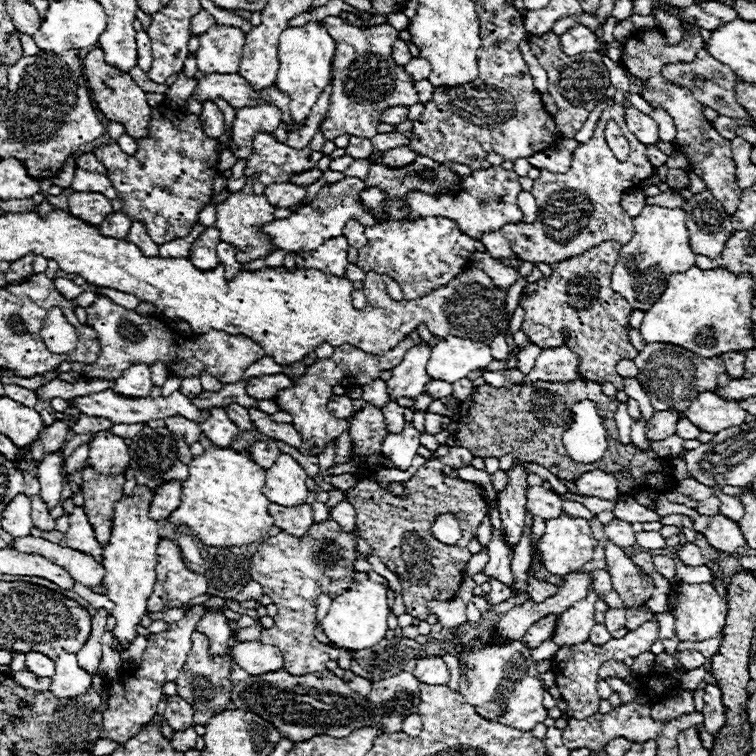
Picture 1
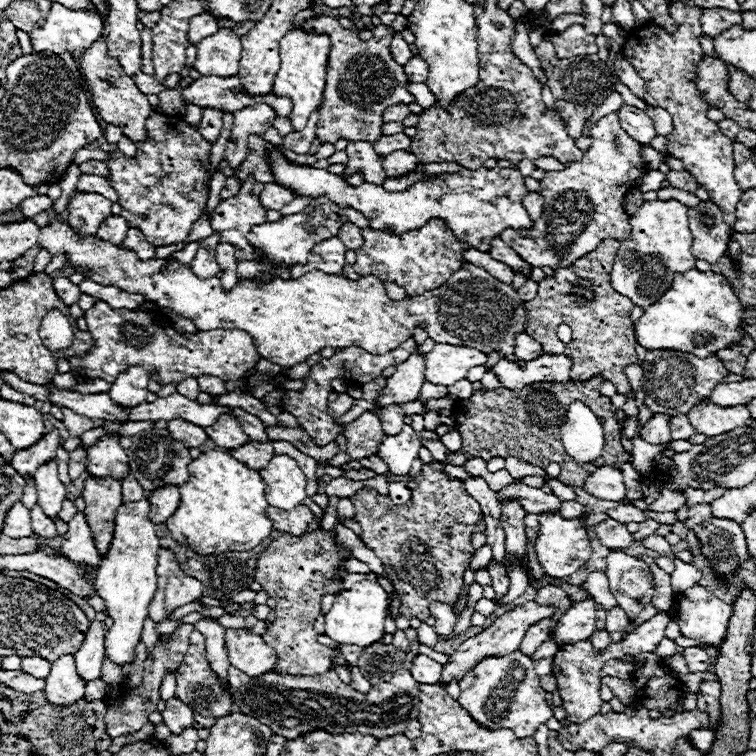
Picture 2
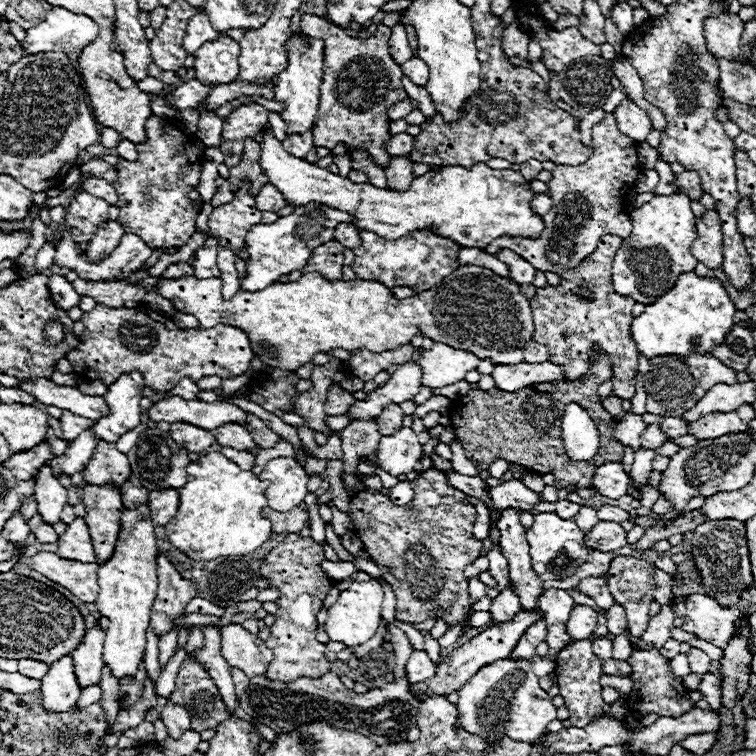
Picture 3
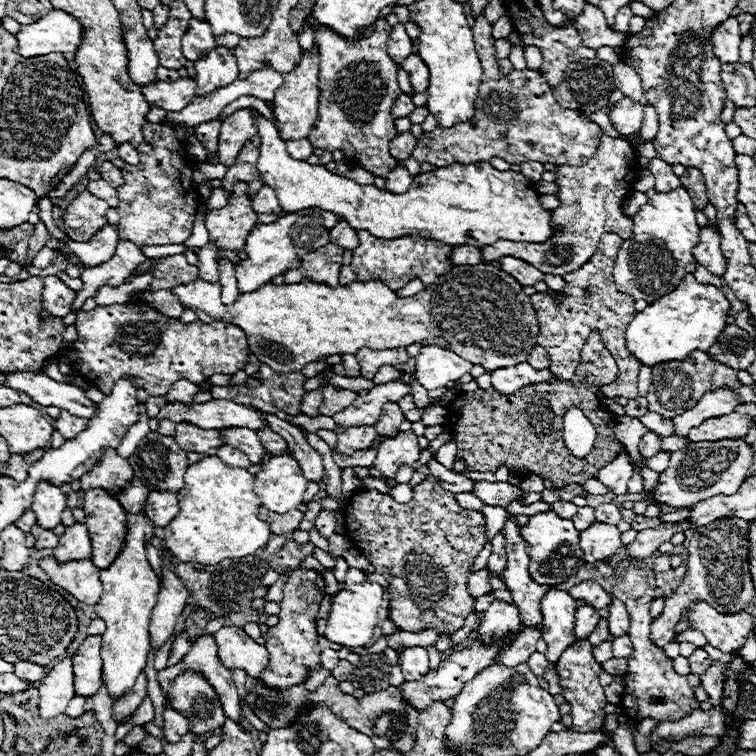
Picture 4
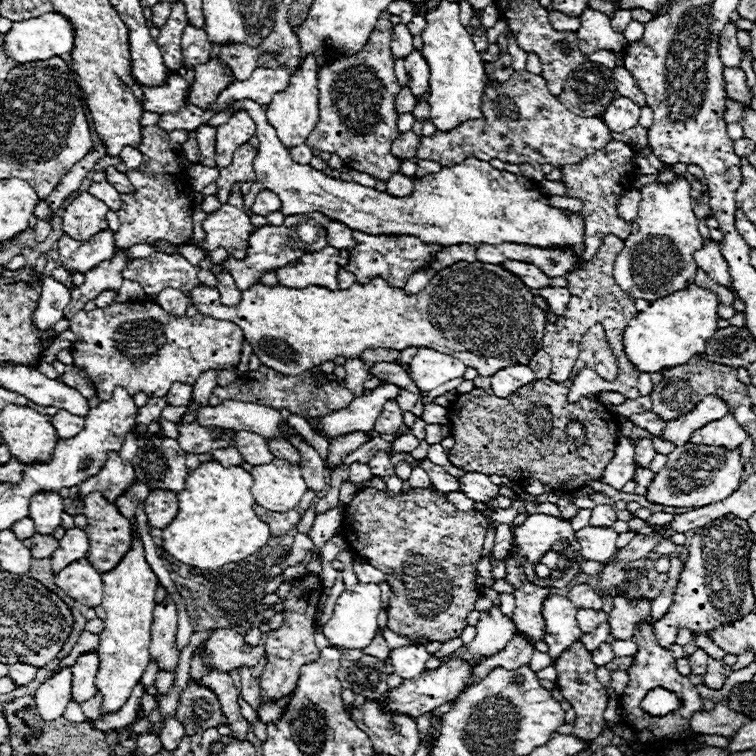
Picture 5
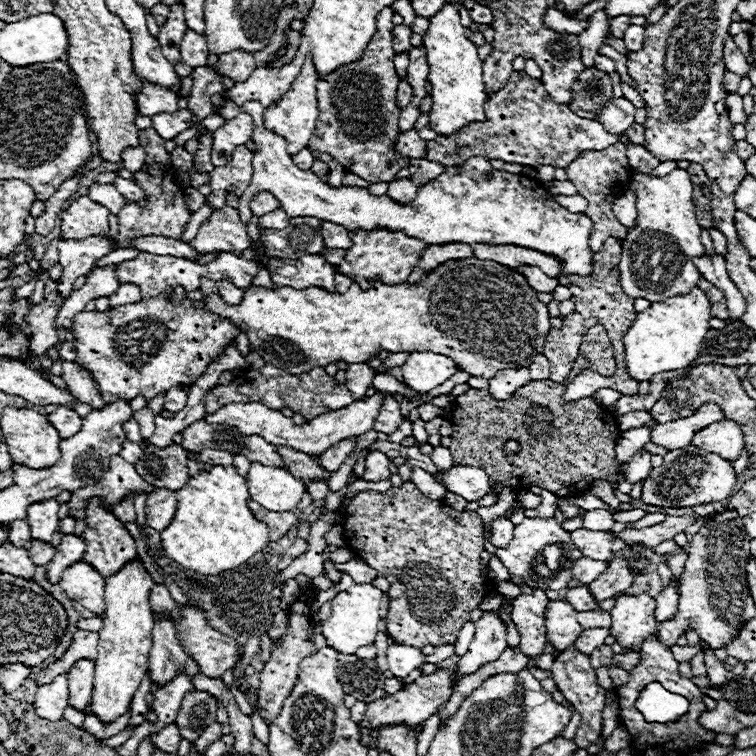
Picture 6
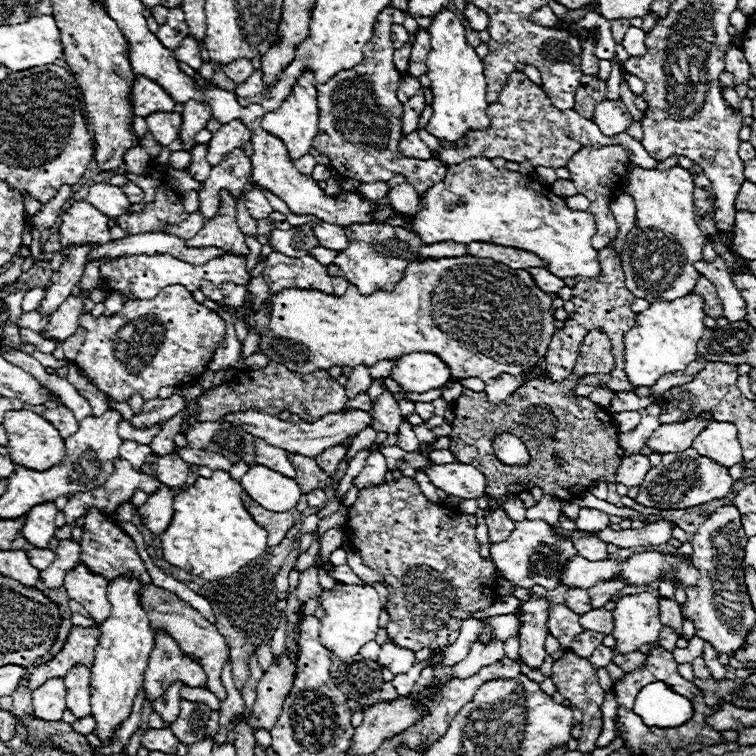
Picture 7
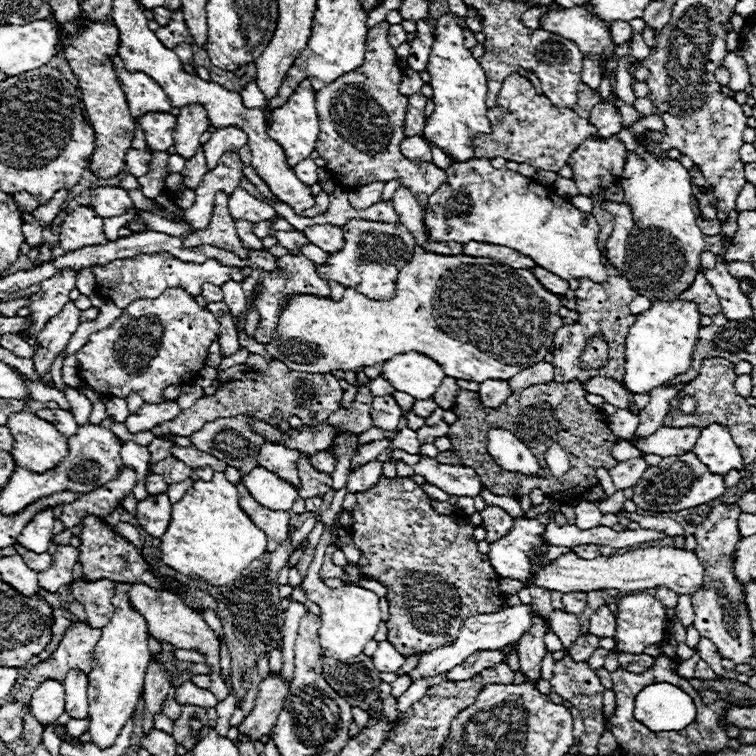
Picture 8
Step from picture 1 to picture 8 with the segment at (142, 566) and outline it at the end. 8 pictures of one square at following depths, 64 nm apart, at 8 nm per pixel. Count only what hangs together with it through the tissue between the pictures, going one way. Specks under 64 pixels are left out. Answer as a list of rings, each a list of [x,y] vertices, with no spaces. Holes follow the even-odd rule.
[[[128,584],[116,586],[116,596],[112,598],[114,604],[114,616],[112,620],[102,626],[100,642],[94,646],[92,656],[92,670],[88,674],[88,712],[90,712],[90,736],[92,742],[106,750],[110,748],[124,724],[134,716],[136,706],[142,698],[144,688],[144,676],[150,664],[150,650],[148,650],[148,628],[146,620],[132,610],[128,602]]]

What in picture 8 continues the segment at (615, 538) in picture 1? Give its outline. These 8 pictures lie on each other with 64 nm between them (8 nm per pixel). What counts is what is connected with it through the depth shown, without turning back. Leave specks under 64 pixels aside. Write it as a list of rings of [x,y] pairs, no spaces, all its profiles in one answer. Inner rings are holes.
[[[582,544],[582,546],[576,546],[572,552],[576,552],[580,558],[592,560],[592,558],[600,556],[600,546],[596,546],[596,544]]]

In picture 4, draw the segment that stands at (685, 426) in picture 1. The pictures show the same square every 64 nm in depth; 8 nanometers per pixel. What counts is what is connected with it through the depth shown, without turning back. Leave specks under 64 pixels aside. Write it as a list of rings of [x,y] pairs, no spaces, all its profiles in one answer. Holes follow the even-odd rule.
[[[648,412],[648,414],[640,416],[638,420],[640,420],[650,432],[658,434],[660,438],[664,438],[664,436],[672,436],[672,434],[674,434],[674,432],[672,432],[672,420],[666,420],[666,418],[662,418],[660,414]]]

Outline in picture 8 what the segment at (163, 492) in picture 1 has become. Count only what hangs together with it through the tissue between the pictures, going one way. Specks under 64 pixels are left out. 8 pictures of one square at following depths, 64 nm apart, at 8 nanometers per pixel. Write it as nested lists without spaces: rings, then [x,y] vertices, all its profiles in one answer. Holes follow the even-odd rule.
[[[156,494],[138,502],[136,520],[150,536],[162,538],[162,534],[170,524],[170,512],[172,512],[172,504],[168,502],[168,496]]]

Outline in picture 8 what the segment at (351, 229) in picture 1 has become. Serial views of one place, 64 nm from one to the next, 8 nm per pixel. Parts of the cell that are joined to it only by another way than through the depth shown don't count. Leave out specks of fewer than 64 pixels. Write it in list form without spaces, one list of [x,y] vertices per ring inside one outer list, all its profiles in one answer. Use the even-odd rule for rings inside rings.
[[[316,224],[304,228],[304,236],[310,240],[310,244],[326,250],[326,252],[336,252],[344,246],[344,236],[342,228],[332,226],[332,224]]]

